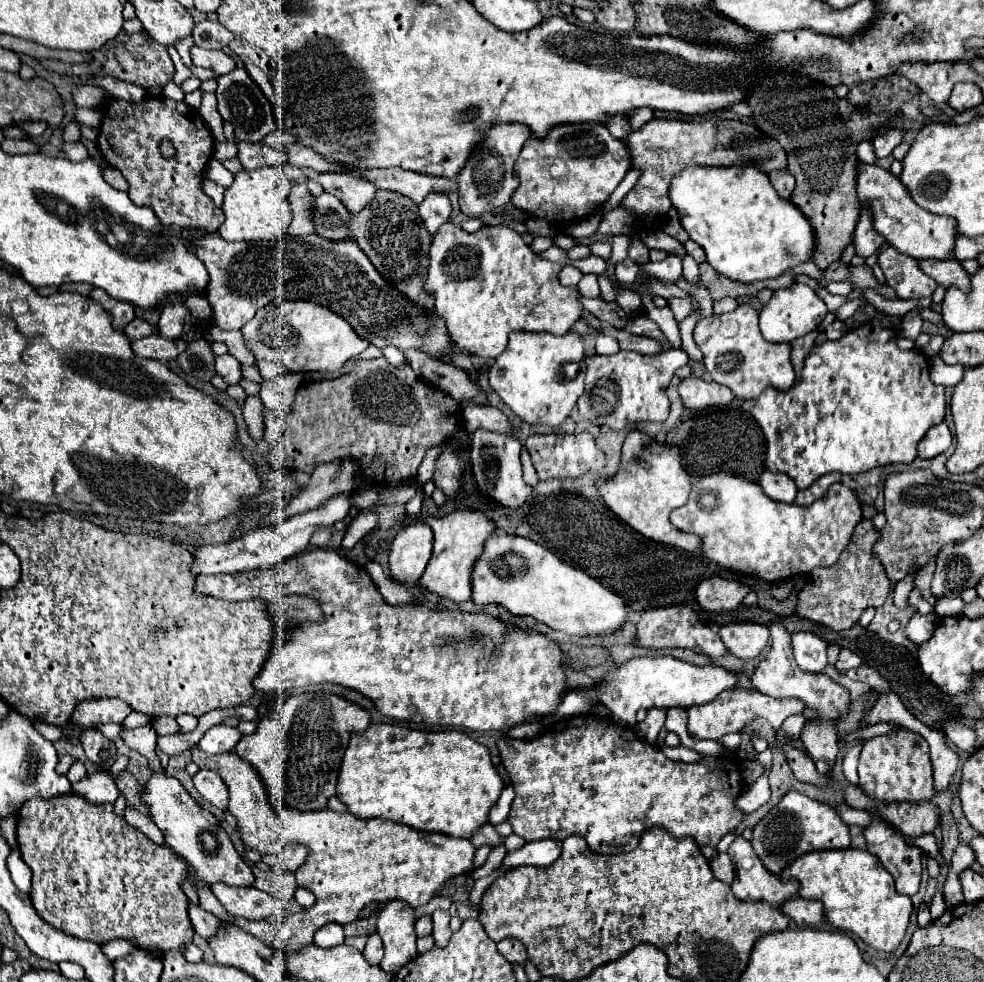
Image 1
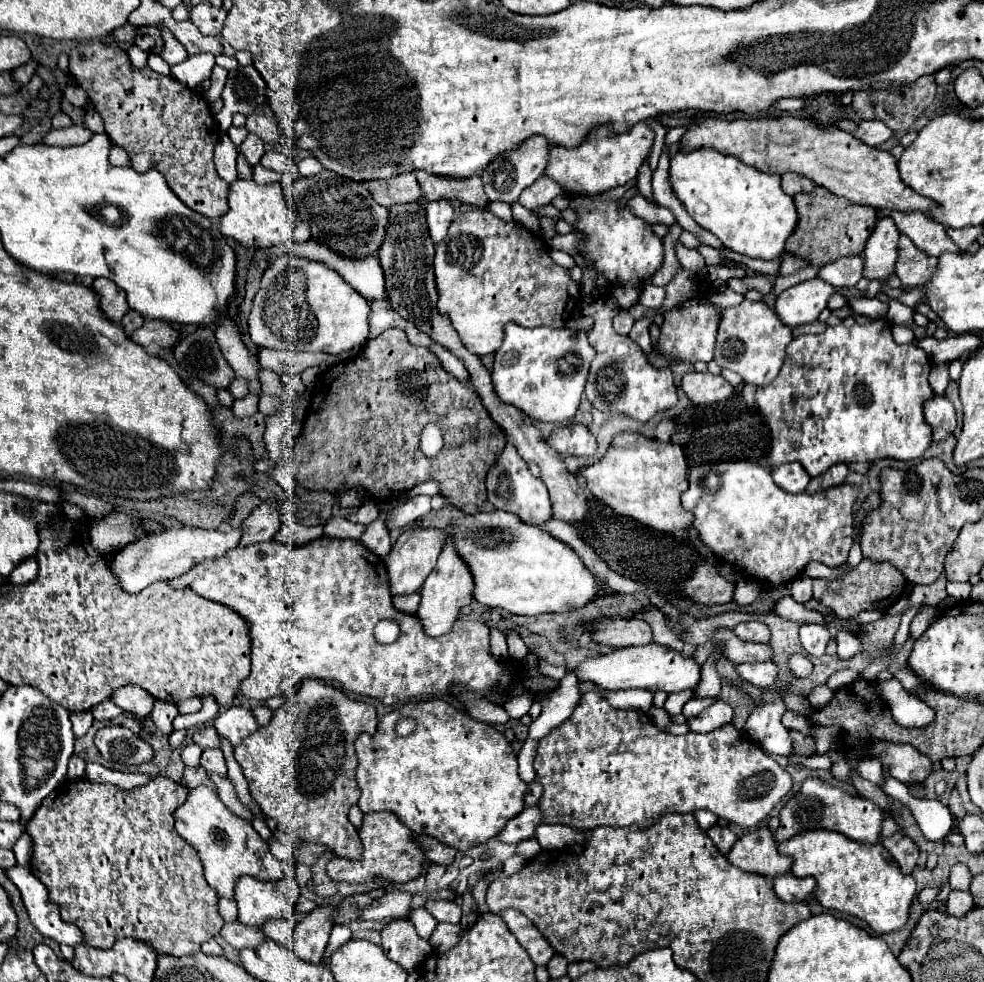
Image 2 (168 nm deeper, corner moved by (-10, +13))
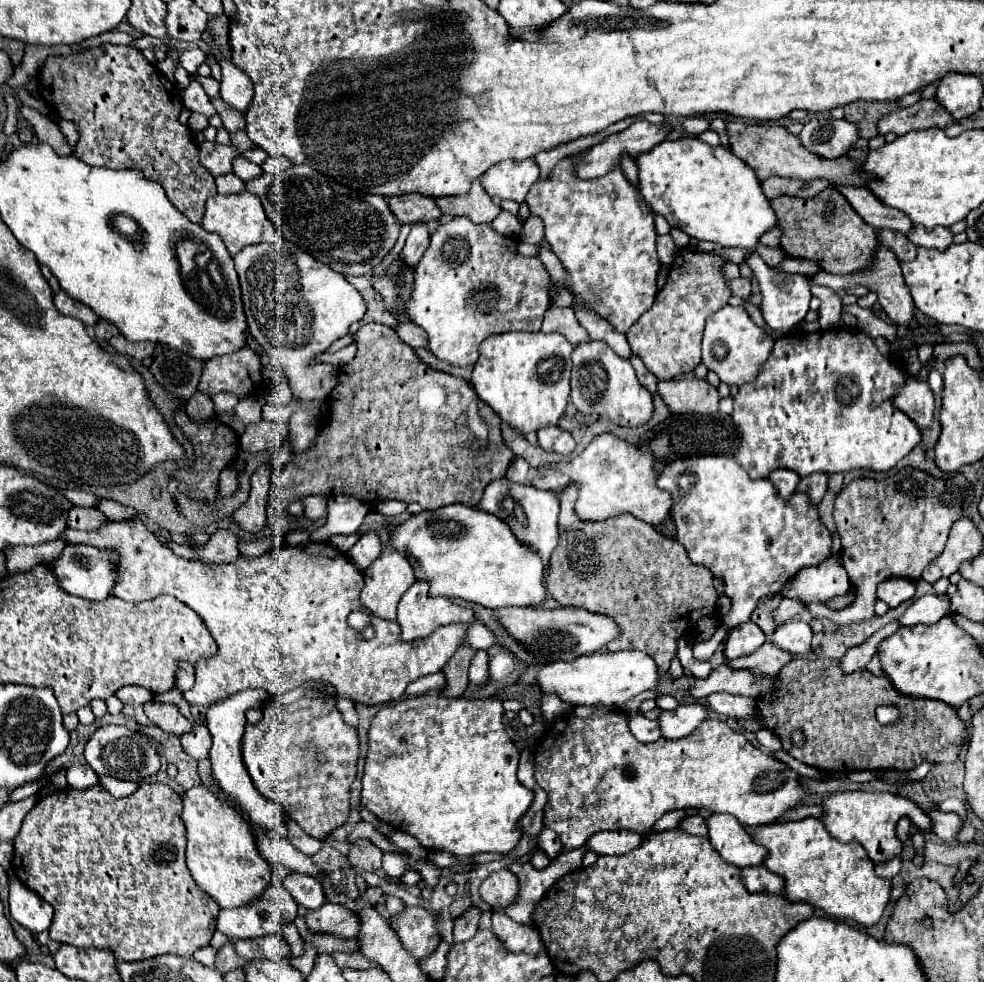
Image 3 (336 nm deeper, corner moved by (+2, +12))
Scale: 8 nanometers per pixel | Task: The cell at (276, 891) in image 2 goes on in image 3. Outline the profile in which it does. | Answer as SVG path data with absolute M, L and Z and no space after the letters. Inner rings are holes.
M268 885L266 891L250 903L246 903L246 905L238 908L222 909L218 919L216 919L216 931L224 933L230 941L242 941L242 939L256 939L256 937L264 937L264 935L276 935L282 925L292 923L296 919L296 909L298 909L298 903L290 895L290 891L286 891L286 887L282 887L282 885L278 885L278 887Z

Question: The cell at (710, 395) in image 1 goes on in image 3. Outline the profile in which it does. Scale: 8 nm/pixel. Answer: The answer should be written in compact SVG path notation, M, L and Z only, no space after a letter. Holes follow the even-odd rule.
M674 379L660 381L658 395L664 399L668 409L676 415L700 413L712 415L718 411L718 391L704 379Z

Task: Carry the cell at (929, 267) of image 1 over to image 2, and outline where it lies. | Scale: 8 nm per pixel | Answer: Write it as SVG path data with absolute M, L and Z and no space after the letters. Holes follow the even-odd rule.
M878 210L878 216L892 216L898 230L906 234L914 246L918 246L922 252L930 256L942 256L944 252L958 252L958 246L950 242L944 226L924 214L900 214L894 210Z

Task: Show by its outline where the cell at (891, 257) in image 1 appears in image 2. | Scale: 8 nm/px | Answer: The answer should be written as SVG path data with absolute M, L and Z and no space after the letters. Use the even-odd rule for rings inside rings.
M904 234L898 240L898 264L896 264L896 276L904 286L910 288L918 288L924 286L936 270L936 262L938 258L932 258L928 254L924 254L922 250L918 250L910 238L906 238Z

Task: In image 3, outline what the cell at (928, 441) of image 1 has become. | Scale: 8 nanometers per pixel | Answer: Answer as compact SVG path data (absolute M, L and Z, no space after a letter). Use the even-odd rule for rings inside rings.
M906 373L904 385L894 395L894 407L902 409L920 429L928 427L934 417L934 393L926 381Z

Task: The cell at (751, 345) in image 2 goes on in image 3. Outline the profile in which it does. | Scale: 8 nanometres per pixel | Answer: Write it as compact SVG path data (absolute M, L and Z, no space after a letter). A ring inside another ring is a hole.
M726 305L706 319L706 331L702 339L702 363L714 371L726 385L752 383L760 371L760 365L768 359L774 347L772 337L768 337L744 311L744 307Z

